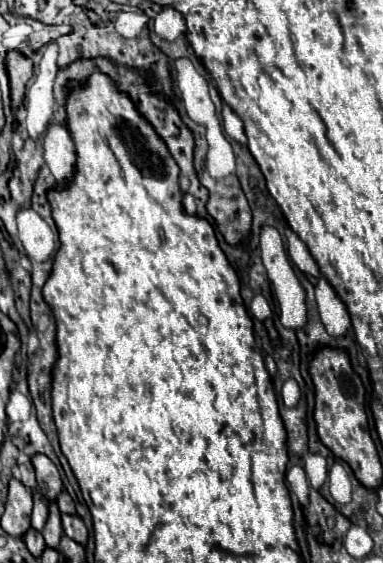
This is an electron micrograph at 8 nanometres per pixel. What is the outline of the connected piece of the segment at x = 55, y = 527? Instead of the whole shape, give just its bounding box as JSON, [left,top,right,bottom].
[43,503,63,547]

